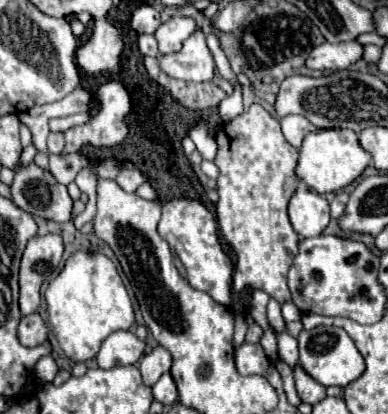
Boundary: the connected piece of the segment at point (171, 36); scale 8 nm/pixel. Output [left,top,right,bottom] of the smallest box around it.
[154,17,196,55]

